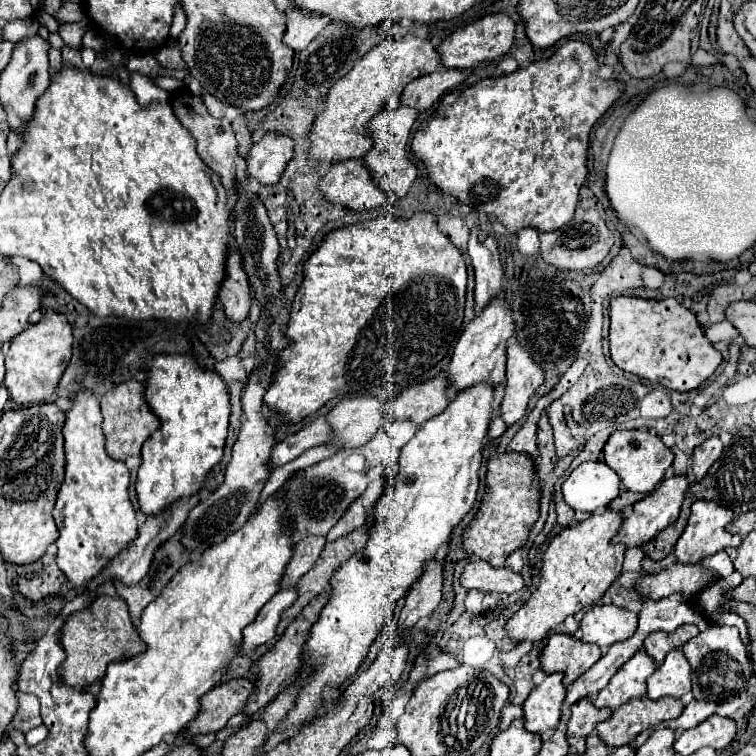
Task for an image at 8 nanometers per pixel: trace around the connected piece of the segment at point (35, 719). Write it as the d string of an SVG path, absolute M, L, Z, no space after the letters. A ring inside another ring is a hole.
M17 690L17 700L19 700L19 708L11 720L11 724L7 726L3 740L9 740L9 734L15 730L27 732L39 725L41 725L41 718L39 718L39 700L33 694L25 694Z

